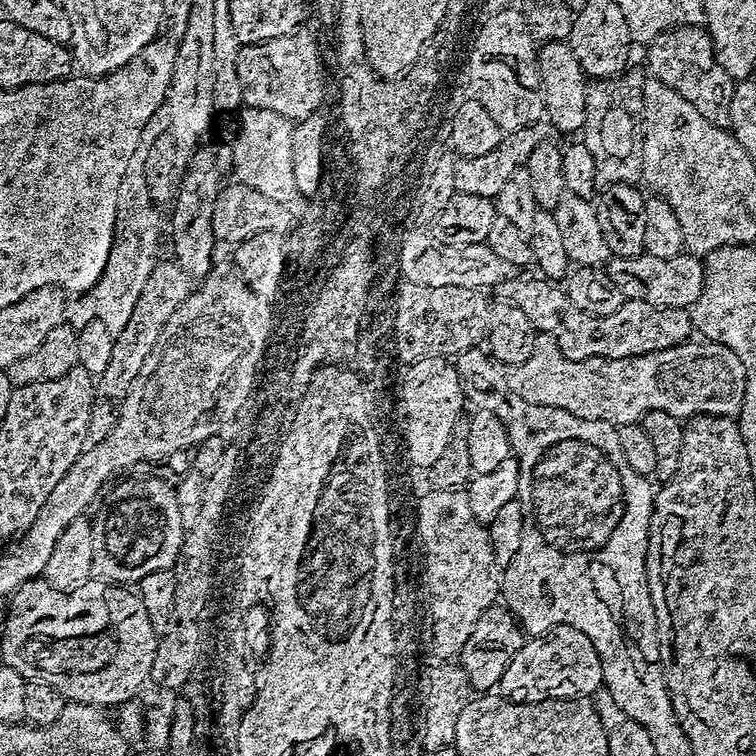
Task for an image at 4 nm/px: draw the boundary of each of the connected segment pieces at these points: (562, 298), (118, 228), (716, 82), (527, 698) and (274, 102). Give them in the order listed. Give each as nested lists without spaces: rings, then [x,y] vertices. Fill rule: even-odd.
[[[514,276],[505,280],[500,286],[503,291],[501,297],[518,306],[537,333],[554,338],[562,354],[571,361],[584,361],[592,357],[619,360],[650,354],[673,348],[675,344],[683,344],[691,337],[688,335],[694,332],[691,315],[683,308],[659,308],[649,306],[647,302],[625,300],[614,314],[592,316],[578,310],[574,302],[570,302],[567,291],[555,283],[538,276],[533,277],[520,280]]]
[[[141,147],[134,150],[134,158],[130,158],[130,163],[126,165],[126,174],[122,174],[122,186],[118,186],[114,238],[110,258],[106,258],[106,270],[102,270],[102,278],[98,278],[89,292],[79,293],[64,305],[64,319],[71,328],[78,330],[90,322],[102,322],[106,330],[115,334],[126,326],[134,305],[142,295],[142,286],[146,286],[146,278],[150,278],[161,255],[160,212],[161,209],[150,198],[150,189],[146,187],[146,154]]]
[[[680,24],[677,28],[658,34],[658,38],[654,38],[652,43],[647,45],[646,52],[649,68],[647,71],[651,79],[662,82],[670,90],[686,98],[686,102],[690,102],[690,106],[694,106],[694,110],[698,110],[698,114],[706,118],[706,122],[721,126],[728,124],[730,102],[737,81],[732,80],[730,74],[726,74],[726,70],[722,70],[722,66],[716,61],[707,27]]]
[[[567,626],[557,628],[543,638],[529,639],[514,654],[506,674],[502,674],[498,692],[514,704],[544,704],[548,700],[588,698],[602,688],[604,667],[594,642],[578,630]]]
[[[297,30],[286,34],[282,38],[270,38],[266,42],[258,42],[257,44],[243,45],[238,54],[238,82],[242,86],[242,98],[245,105],[249,108],[261,108],[262,110],[274,110],[274,114],[282,114],[287,120],[299,122],[306,119],[308,116],[317,115],[321,111],[320,103],[324,100],[324,64],[320,61],[320,44],[311,36],[310,33],[304,32],[305,30]]]

